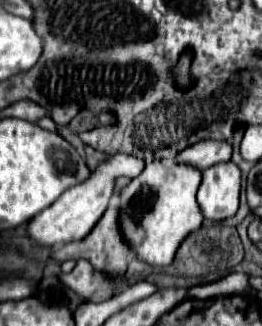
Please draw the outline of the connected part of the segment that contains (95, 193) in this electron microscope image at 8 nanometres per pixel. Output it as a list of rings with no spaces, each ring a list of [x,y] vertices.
[[[114,155],[114,157],[110,157],[108,161],[98,165],[98,169],[90,175],[90,181],[84,181],[80,185],[74,185],[72,189],[66,189],[66,193],[62,193],[58,197],[58,201],[54,201],[54,205],[46,207],[40,215],[36,215],[26,227],[28,237],[38,247],[52,247],[52,245],[58,245],[58,243],[72,243],[72,241],[84,239],[90,233],[90,229],[94,227],[94,223],[106,211],[108,199],[112,195],[114,179],[118,175],[134,179],[134,177],[138,177],[142,173],[142,169],[144,169],[144,161],[136,159],[132,155]]]

